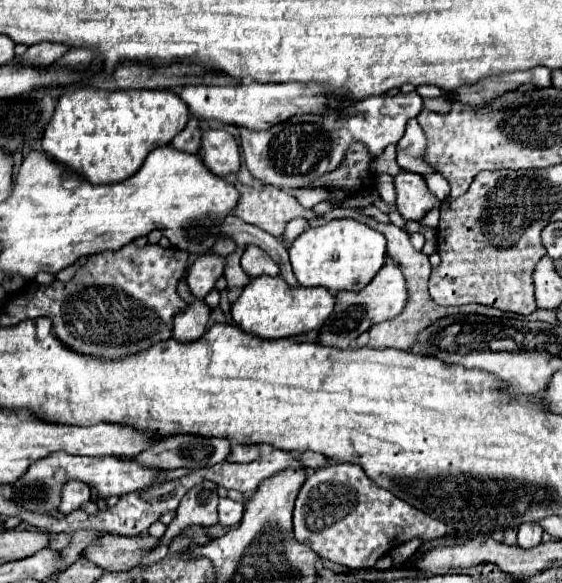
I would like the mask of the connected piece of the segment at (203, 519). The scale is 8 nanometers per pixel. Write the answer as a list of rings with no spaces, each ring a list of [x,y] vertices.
[[[203,481],[199,485],[195,485],[179,503],[177,507],[177,515],[175,519],[167,525],[167,531],[161,538],[161,543],[147,553],[142,559],[144,566],[162,560],[168,554],[169,544],[175,535],[183,533],[185,529],[199,525],[199,527],[211,527],[217,525],[217,503],[219,497],[215,493],[215,483],[211,481]]]

